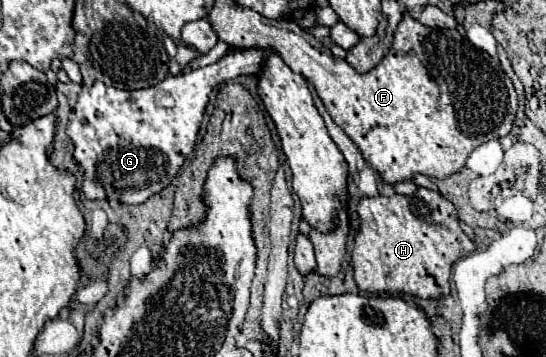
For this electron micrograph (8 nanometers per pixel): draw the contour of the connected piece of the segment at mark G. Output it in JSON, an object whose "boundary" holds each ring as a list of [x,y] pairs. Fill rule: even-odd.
{"boundary":[[[241,48],[233,54],[223,56],[211,66],[195,68],[181,76],[167,76],[159,86],[151,86],[147,90],[119,90],[103,86],[103,82],[95,82],[93,86],[83,86],[79,92],[77,104],[73,108],[73,118],[67,124],[67,134],[75,144],[75,160],[85,168],[85,184],[83,194],[89,200],[97,198],[97,184],[103,186],[107,198],[117,198],[125,204],[143,204],[153,194],[161,192],[179,172],[185,158],[193,152],[197,132],[205,114],[205,106],[209,100],[209,92],[227,80],[239,78],[243,74],[257,74],[265,62],[265,48]]]}

